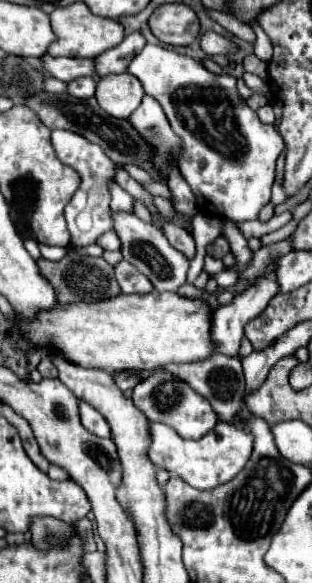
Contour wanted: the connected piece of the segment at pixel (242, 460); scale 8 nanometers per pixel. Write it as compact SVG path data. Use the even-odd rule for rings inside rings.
M150 422L150 448L148 458L156 468L164 468L174 476L180 476L186 484L198 490L212 490L224 482L230 482L248 462L252 454L252 436L226 422L218 422L212 432L200 440L184 440L170 426Z

